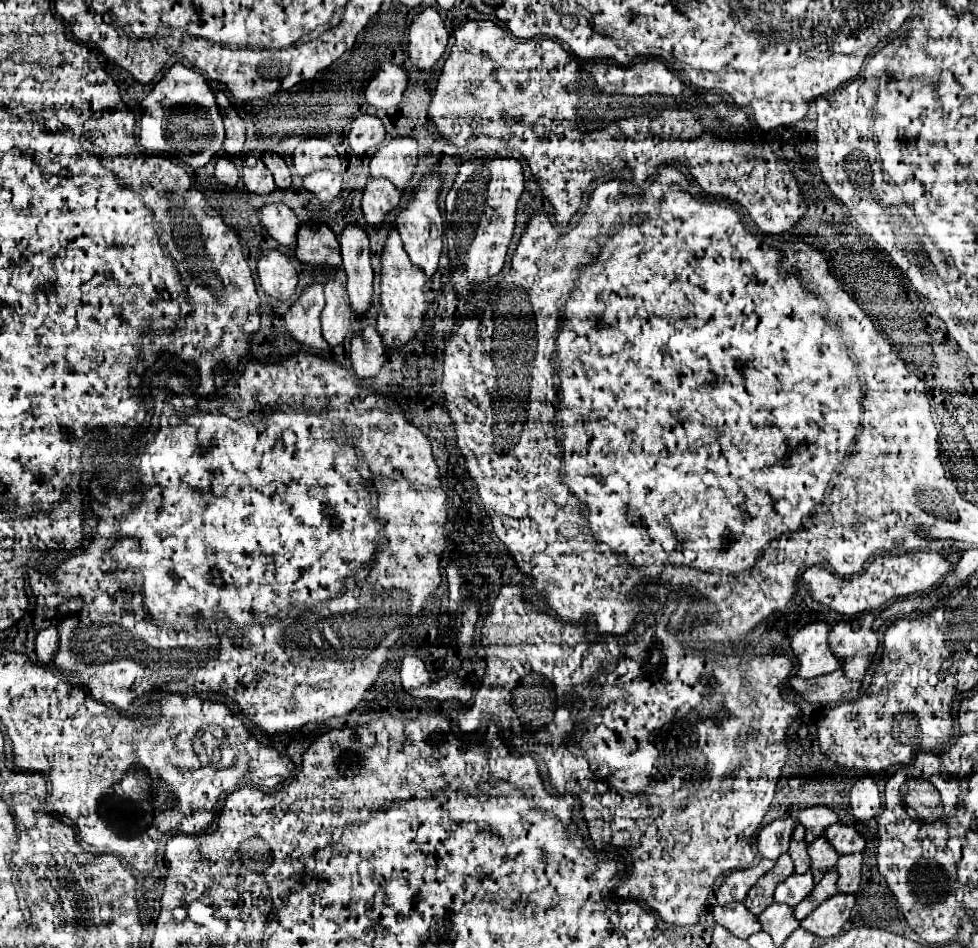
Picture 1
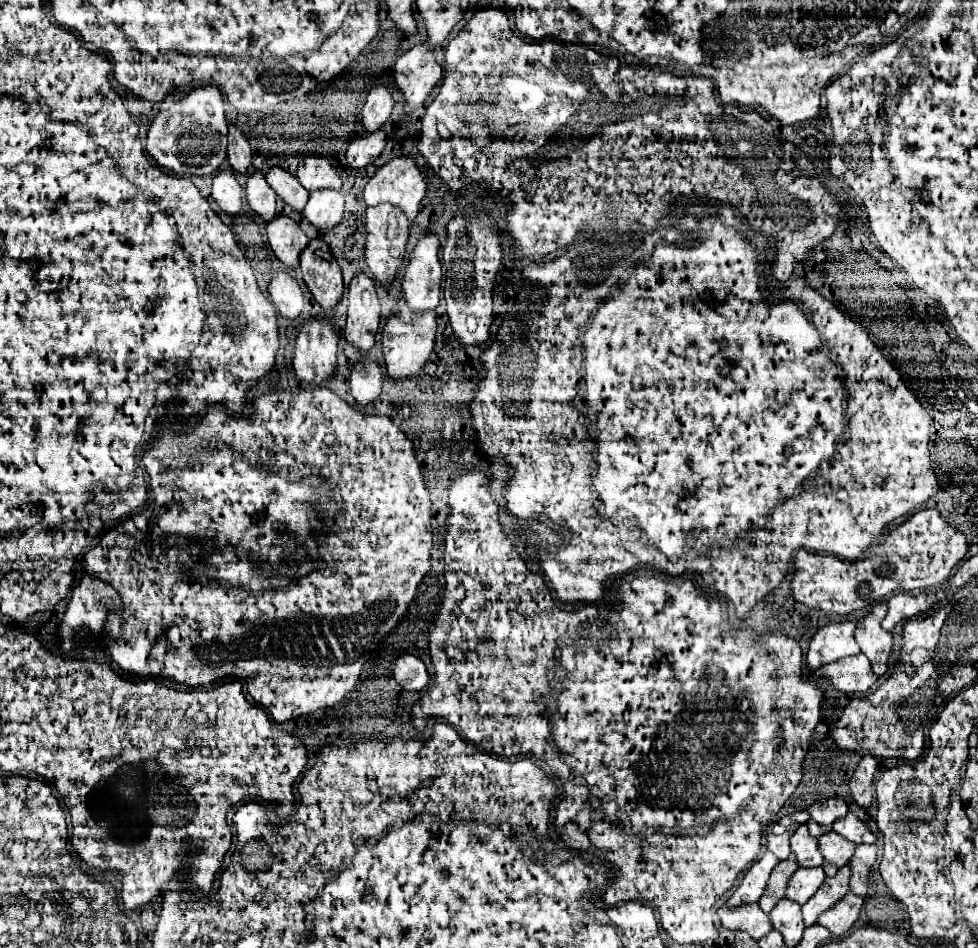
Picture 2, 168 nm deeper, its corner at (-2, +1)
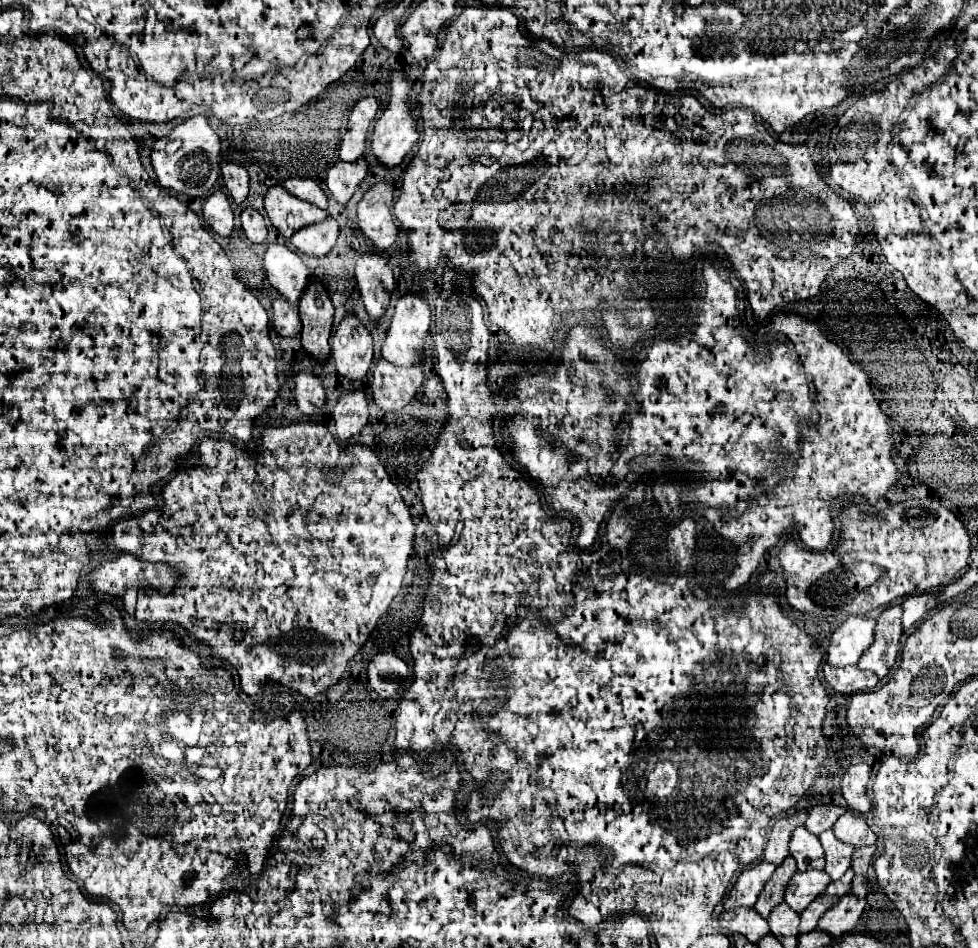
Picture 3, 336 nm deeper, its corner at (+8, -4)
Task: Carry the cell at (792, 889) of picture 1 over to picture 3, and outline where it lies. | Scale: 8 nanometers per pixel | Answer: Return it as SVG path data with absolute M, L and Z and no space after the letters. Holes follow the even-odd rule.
M809 870L809 872L797 872L785 892L785 902L795 910L803 912L823 890L829 886L831 878L823 870Z

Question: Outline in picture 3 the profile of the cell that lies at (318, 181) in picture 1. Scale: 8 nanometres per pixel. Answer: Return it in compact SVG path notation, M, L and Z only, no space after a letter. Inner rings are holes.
M333 218L327 222L319 222L313 226L305 226L303 230L291 236L291 244L295 250L309 256L327 256L337 242L339 226Z

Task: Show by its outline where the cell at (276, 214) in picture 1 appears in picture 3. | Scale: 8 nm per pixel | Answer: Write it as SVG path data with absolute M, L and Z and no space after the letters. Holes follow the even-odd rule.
M269 244L265 250L265 272L269 284L289 302L297 304L303 290L309 286L309 268L303 264L301 256L283 246L283 244Z

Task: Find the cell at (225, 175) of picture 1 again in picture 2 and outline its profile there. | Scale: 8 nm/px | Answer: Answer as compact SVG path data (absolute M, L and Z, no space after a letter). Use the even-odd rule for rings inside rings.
M221 169L213 179L213 199L219 203L221 211L235 215L241 211L241 197L243 189L231 169Z

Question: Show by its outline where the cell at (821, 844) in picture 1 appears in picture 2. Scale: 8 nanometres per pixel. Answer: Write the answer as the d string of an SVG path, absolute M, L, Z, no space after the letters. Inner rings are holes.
M829 831L823 837L819 837L819 849L823 855L825 875L833 877L839 871L839 867L849 863L851 855L855 851L855 845L847 839L843 839L841 835L837 835L835 831Z

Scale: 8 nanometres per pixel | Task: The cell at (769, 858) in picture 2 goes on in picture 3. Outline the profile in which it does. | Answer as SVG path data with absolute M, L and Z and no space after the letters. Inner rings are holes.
M759 862L753 868L747 868L745 872L741 872L741 876L737 878L735 886L729 892L729 898L725 900L725 908L735 908L735 906L755 906L765 882L771 878L771 874L775 872L775 864L771 862Z

